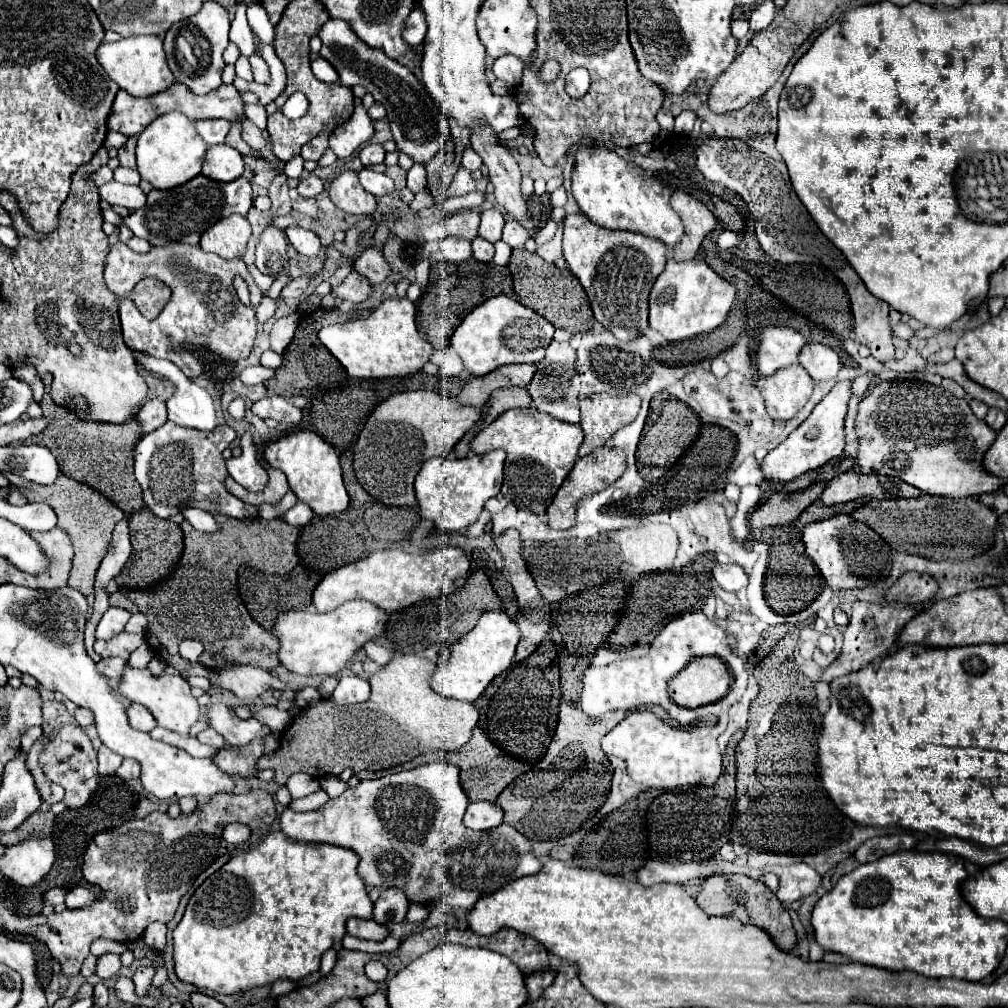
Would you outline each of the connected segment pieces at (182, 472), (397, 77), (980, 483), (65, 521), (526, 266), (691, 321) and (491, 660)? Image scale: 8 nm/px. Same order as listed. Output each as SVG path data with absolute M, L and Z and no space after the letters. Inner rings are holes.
M166 421L166 425L162 425L160 429L142 437L134 449L134 473L136 473L136 481L142 487L144 505L152 513L156 513L156 517L162 517L162 519L170 519L186 507L198 507L204 511L218 511L218 513L224 513L224 515L230 515L236 519L258 517L258 507L246 505L244 501L230 495L224 487L224 479L228 477L228 471L226 471L226 463L222 459L222 451L232 443L234 437L236 437L236 431L230 429L228 425L218 425L216 431L206 433L206 431L192 431L188 427L180 427L172 421Z
M328 19L320 27L318 37L322 39L320 55L336 67L340 83L346 87L366 87L366 91L370 91L374 99L386 107L390 131L398 151L406 153L414 163L428 163L450 137L450 125L444 111L440 111L438 103L426 93L416 75L396 59L384 55L384 51L364 45L348 23L344 23L344 19Z
M900 377L892 381L880 381L874 389L860 401L856 415L856 435L858 435L858 453L856 463L858 471L864 475L880 473L906 481L908 485L918 487L922 493L940 495L940 497L974 497L980 493L996 491L1004 485L1002 479L992 477L982 469L982 457L996 439L984 421L976 419L972 409L964 399L956 399L940 385L932 385L922 377Z
M60 475L58 481L54 485L48 485L48 487L30 485L26 489L26 497L28 497L28 501L44 501L56 511L58 527L66 529L68 535L72 537L72 543L74 543L74 561L72 561L72 571L68 577L68 587L78 589L86 597L92 595L96 571L98 571L100 561L104 559L104 555L108 551L116 523L126 517L124 511L120 511L110 499L106 499L104 495L94 491L92 487L78 483L78 481L72 481L66 475Z
M514 249L508 267L514 279L516 299L522 305L540 313L556 329L564 329L568 333L584 333L594 327L594 315L592 315L592 309L588 307L588 297L584 289L578 285L578 279L572 279L570 271L560 271L558 267L552 267L552 263L546 263L542 257L526 249Z
M668 259L664 273L660 273L650 293L650 327L658 331L668 343L714 331L726 321L734 303L734 295L734 285L722 279L704 261L692 259L676 263L674 259Z
M504 611L482 613L476 627L450 647L452 653L448 663L440 665L434 677L430 679L432 689L450 699L460 699L470 703L476 701L482 695L482 691L490 685L490 681L514 663L518 639L520 639L518 625Z

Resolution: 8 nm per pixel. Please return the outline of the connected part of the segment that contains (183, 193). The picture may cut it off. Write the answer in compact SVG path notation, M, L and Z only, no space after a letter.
M198 175L192 181L168 191L152 189L148 193L146 205L130 213L124 219L124 225L136 237L146 239L150 245L168 245L172 241L198 245L202 233L222 217L228 217L232 213L246 215L252 205L250 201L252 201L252 185L246 177L238 177L236 181L230 183L218 183L204 175Z

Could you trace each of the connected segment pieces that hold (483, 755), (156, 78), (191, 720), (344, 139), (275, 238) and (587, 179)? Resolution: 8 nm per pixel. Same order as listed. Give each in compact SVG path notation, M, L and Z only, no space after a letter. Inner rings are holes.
M474 727L470 741L454 753L460 753L460 765L458 765L460 781L470 801L490 801L492 803L502 793L502 789L506 789L518 775L522 775L528 769L526 763L516 761L514 757L502 753L494 743L490 743L490 739L478 727Z
M136 35L120 39L116 43L102 43L96 51L96 57L102 69L110 75L110 79L116 81L120 89L128 91L134 97L156 95L174 83L174 75L166 63L162 39L156 35Z
M126 663L124 667L124 675L118 683L118 695L122 695L124 699L132 701L132 703L140 703L144 705L146 709L150 709L150 713L154 715L156 723L160 727L166 727L166 729L172 729L180 735L188 735L190 727L198 721L200 717L200 707L196 703L196 697L190 693L190 687L188 683L178 675L168 675L168 673L160 673L158 677L152 675L148 669L134 669Z
M358 105L354 109L350 121L346 121L342 127L338 127L332 133L330 149L340 159L348 159L356 149L360 149L364 143L368 143L372 135L374 135L372 121L370 121L366 109L362 105Z
M266 227L256 247L256 267L276 279L288 273L288 237L278 227Z
M606 147L578 149L576 167L572 173L572 195L582 213L600 227L640 233L662 241L668 249L672 249L684 233L680 217L670 207L672 191L654 177L648 177L638 165Z

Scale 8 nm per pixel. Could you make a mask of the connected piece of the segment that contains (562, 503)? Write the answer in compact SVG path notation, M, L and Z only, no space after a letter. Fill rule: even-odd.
M600 447L594 453L590 453L588 457L580 457L574 465L574 469L568 473L568 479L564 479L560 491L554 495L552 503L548 505L546 517L548 517L548 525L552 529L570 529L574 525L574 517L576 517L576 503L580 501L580 497L584 497L584 493L596 493L606 489L610 483L614 483L616 479L622 477L626 469L626 457L620 449L608 449L608 447Z

